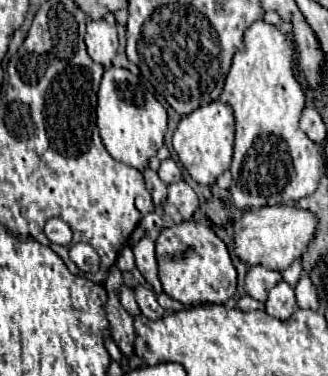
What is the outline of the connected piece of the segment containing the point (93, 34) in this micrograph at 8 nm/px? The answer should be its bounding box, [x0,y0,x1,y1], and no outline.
[85,18,119,68]

